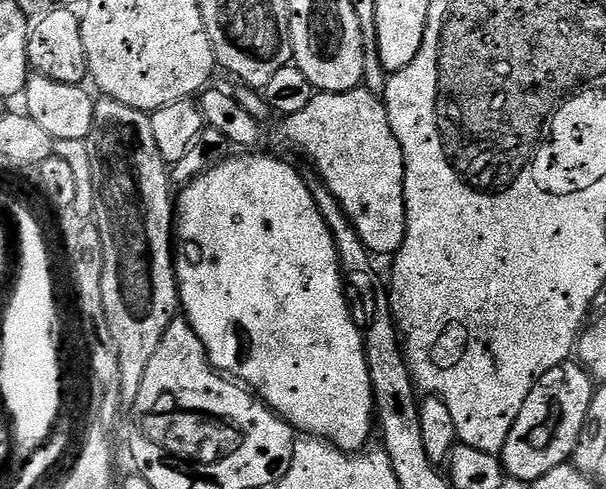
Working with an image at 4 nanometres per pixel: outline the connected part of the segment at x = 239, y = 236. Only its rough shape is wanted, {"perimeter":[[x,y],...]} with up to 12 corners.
{"perimeter":[[301,171],[174,201],[180,309],[219,373],[346,453],[364,333]]}

